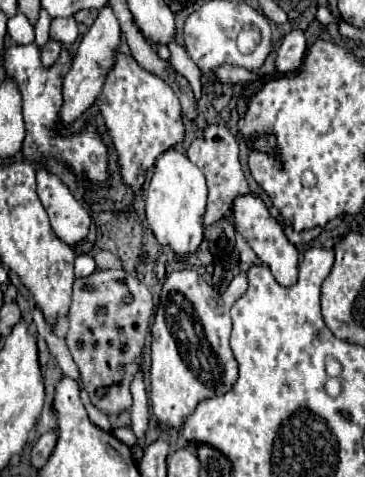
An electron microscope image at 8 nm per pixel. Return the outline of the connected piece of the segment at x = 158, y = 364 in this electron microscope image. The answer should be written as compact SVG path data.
M187 268L179 272L171 272L167 280L163 282L159 306L155 312L153 326L151 326L151 370L149 370L151 410L153 410L153 418L159 424L167 424L169 428L181 428L185 416L189 416L201 400L217 396L217 394L225 394L235 384L237 362L229 348L229 334L231 334L229 308L245 290L247 290L245 272L237 274L231 286L223 294L213 290L203 280L203 276L199 276L195 270L187 270Z

